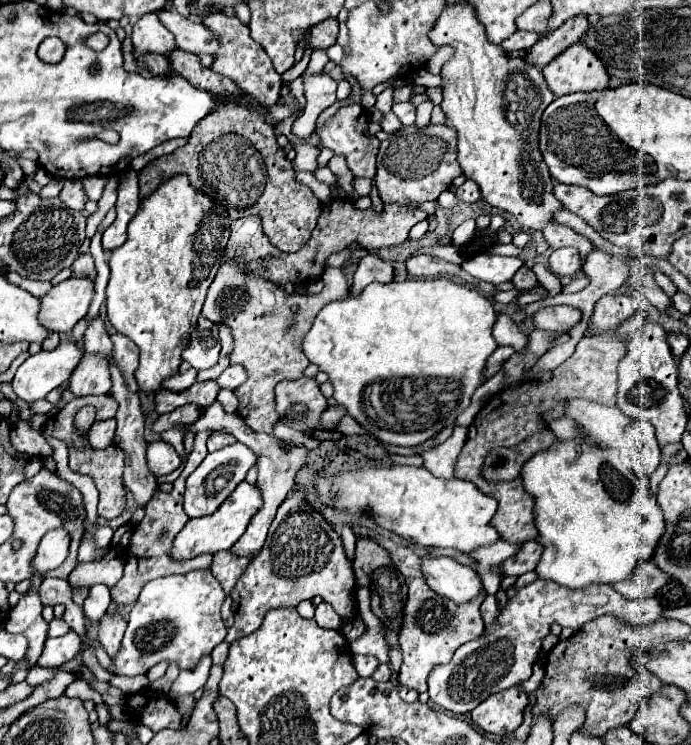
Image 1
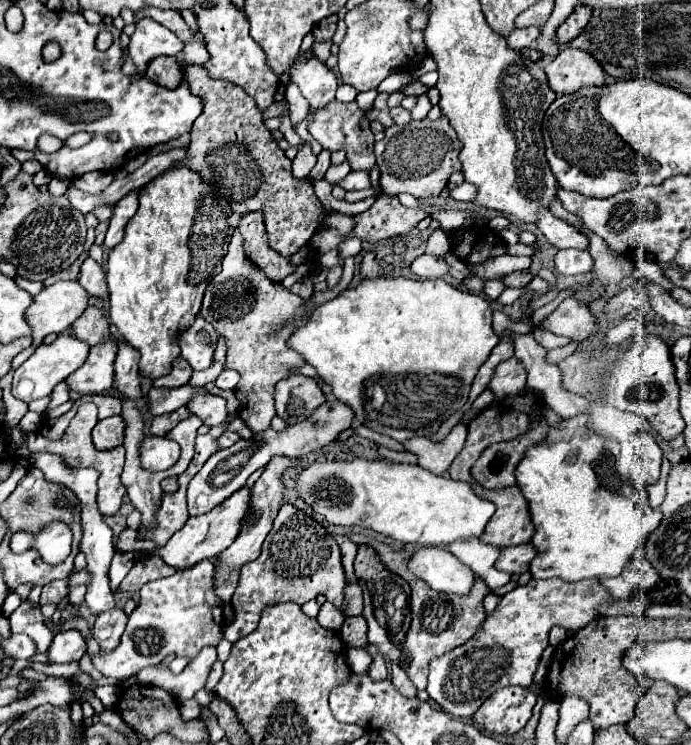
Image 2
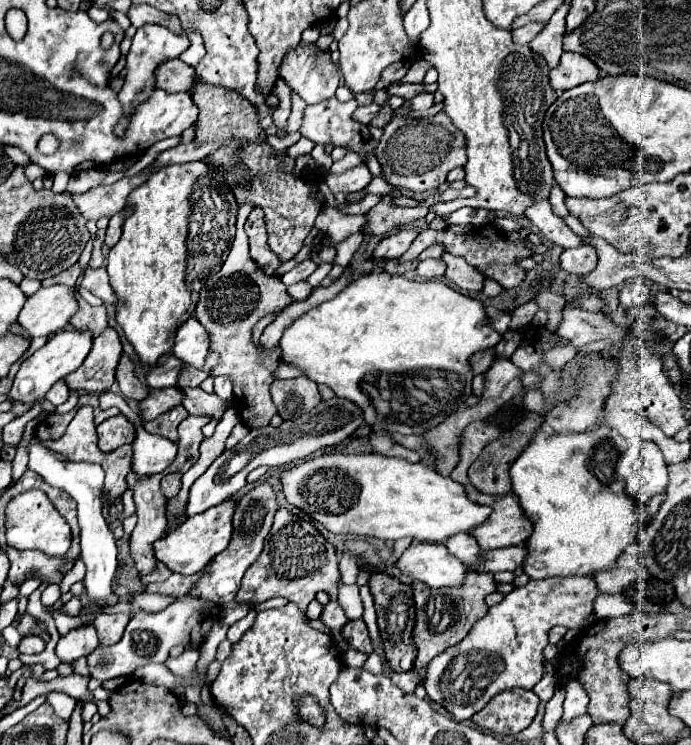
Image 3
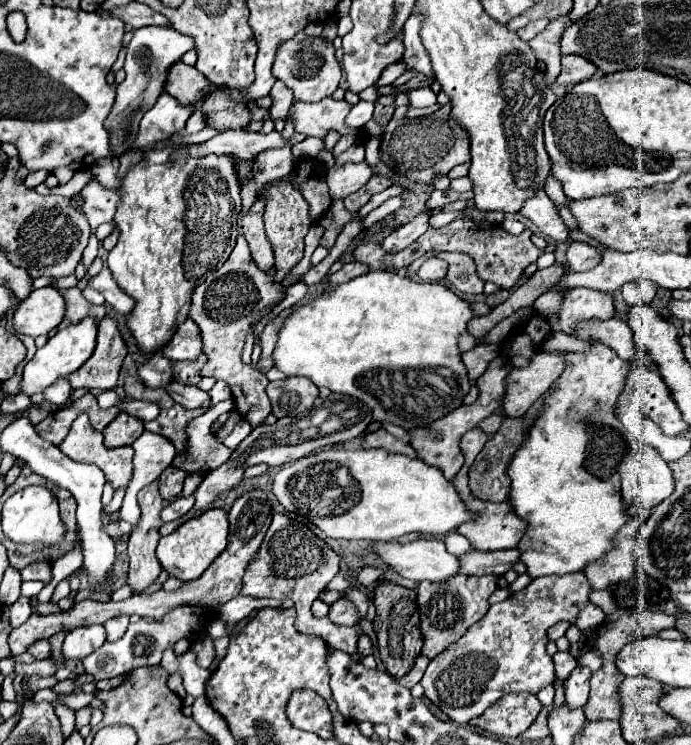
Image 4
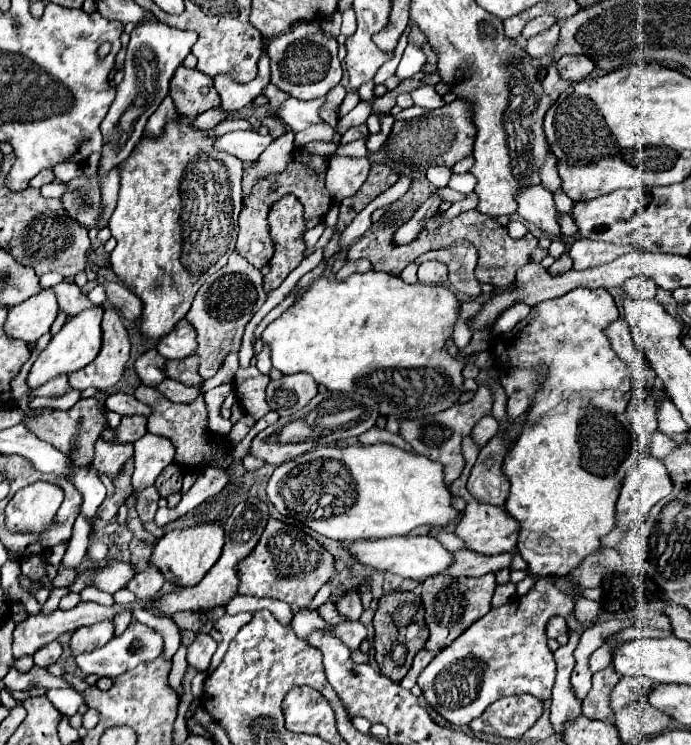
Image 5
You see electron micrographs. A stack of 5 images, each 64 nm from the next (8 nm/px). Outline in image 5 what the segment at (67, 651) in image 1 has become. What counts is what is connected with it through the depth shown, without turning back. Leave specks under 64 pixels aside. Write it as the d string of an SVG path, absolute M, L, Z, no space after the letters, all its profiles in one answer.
M104 620L104 622L92 624L92 626L78 628L72 636L70 646L72 646L72 652L76 656L80 652L104 646L112 636L114 636L114 624L112 624L112 620Z

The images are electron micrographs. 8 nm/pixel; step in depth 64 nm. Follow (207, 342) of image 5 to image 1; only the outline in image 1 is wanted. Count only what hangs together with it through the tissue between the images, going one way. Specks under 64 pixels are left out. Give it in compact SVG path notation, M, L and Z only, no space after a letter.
M228 256L208 288L202 316L214 324L226 324L232 330L234 350L230 354L230 364L244 366L248 374L244 384L234 390L240 400L238 416L242 416L254 432L272 434L272 428L278 422L274 386L282 380L302 376L304 368L310 364L300 350L300 338L308 332L308 326L312 326L312 318L316 318L328 302L348 296L348 280L340 268L326 268L322 280L324 290L320 294L286 294L284 288L246 272L244 266L238 266L238 262Z

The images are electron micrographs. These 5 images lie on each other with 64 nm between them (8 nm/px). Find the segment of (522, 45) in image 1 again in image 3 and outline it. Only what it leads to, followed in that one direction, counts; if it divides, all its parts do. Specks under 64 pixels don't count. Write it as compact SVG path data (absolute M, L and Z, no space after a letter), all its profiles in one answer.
M532 22L532 24L526 24L518 30L514 30L514 42L520 42L520 44L530 44L534 40L534 36L544 28L544 22Z

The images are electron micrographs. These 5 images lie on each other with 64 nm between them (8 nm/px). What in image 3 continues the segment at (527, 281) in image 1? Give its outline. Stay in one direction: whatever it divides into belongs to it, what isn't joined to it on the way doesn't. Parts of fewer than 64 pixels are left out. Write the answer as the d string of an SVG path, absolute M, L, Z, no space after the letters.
M462 224L462 226L446 226L444 230L430 230L426 228L414 242L412 246L404 252L404 256L400 256L398 260L392 262L406 262L406 260L416 260L420 256L422 250L426 250L432 244L440 244L444 246L444 250L448 250L450 254L456 256L464 256L468 260L468 264L472 264L480 274L484 274L484 278L492 278L496 280L502 288L518 288L522 284L522 280L526 278L526 270L522 270L516 261L521 258L531 257L533 252L526 247L525 242L528 240L530 230L522 228L520 230L520 242L510 242L502 236L504 232L500 232L496 226L492 224L482 224L482 226L472 226L472 224Z

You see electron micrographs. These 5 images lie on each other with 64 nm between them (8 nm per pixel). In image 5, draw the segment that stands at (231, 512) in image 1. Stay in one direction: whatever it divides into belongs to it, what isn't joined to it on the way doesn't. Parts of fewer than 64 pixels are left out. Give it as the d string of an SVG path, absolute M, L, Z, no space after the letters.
M200 524L186 530L166 532L158 540L150 556L150 562L162 572L166 582L174 586L196 586L220 558L222 546L224 546L224 528L220 524Z

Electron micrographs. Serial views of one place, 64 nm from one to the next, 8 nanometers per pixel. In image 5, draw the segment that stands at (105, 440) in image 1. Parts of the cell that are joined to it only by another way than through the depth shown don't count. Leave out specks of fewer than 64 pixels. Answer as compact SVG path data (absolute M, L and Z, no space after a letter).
M124 416L116 430L108 428L100 436L102 438L120 438L120 442L136 442L138 438L142 438L148 432L146 422L148 422L146 416Z

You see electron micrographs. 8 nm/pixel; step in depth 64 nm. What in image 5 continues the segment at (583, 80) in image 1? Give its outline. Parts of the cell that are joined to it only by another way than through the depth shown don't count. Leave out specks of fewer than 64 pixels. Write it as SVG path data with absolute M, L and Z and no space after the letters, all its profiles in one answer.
M564 56L558 60L558 72L562 80L580 82L594 70L594 62L586 56Z

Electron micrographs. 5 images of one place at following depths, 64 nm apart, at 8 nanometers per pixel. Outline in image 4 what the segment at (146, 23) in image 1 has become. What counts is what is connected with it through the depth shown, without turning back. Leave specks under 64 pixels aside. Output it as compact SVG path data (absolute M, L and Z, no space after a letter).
M144 26L136 28L134 36L126 50L126 80L116 88L116 102L112 112L108 114L104 128L110 134L110 158L120 158L124 152L130 150L130 144L136 138L138 126L142 116L156 104L160 94L164 92L164 82L170 66L180 62L180 58L194 48L194 38L188 34L180 34L170 26Z

